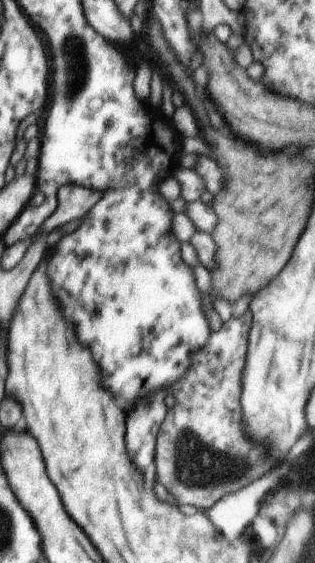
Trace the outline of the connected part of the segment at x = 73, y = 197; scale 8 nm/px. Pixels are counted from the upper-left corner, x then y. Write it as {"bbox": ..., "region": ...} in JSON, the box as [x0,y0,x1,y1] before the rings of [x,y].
{"bbox":[43,185,103,233],"region":[[[69,185],[69,187],[61,186],[59,195],[61,195],[61,207],[57,207],[57,213],[43,227],[43,231],[47,231],[47,233],[53,231],[53,229],[57,229],[59,225],[63,225],[67,221],[83,217],[103,197],[101,191],[83,189],[83,187],[75,187],[75,185]]]}

